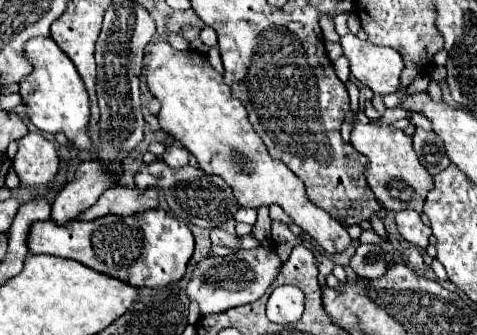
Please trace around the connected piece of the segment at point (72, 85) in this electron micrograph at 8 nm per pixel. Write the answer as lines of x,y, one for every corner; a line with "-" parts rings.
33,37
25,43
25,57
31,61
33,71
21,79
19,95
27,109
29,121
39,131
47,133
63,133
73,145
89,149
91,139
87,135
89,125
89,97
85,85
71,63
71,59
57,47
51,37

